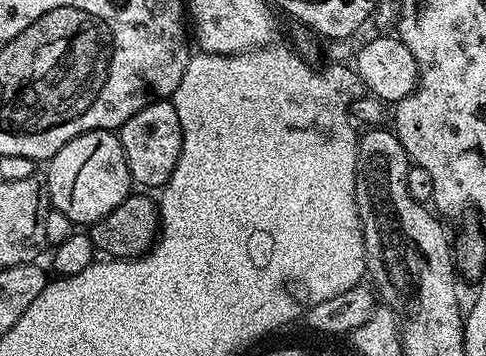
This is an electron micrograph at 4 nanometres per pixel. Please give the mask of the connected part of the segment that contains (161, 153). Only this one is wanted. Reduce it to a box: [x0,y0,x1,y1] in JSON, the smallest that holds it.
[117,98,181,189]

